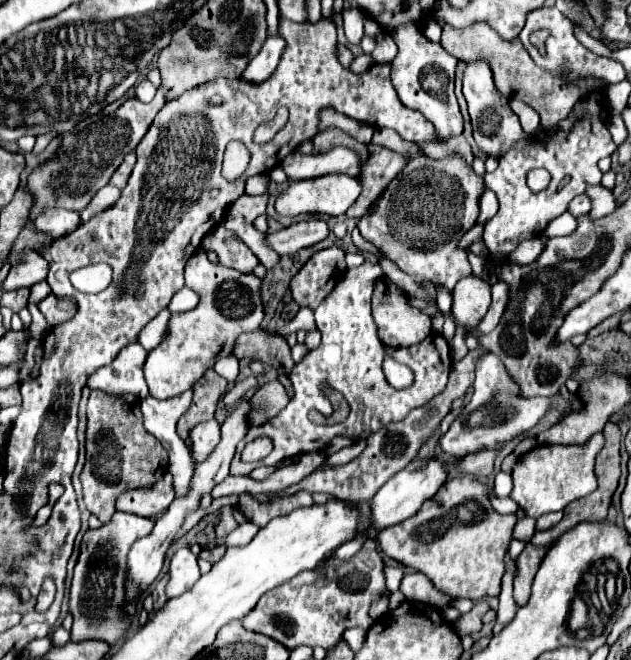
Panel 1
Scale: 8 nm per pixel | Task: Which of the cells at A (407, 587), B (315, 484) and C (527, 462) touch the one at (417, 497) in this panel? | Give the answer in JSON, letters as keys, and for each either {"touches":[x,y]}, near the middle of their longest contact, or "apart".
{"A":"apart","B":{"touches":[389,479]},"C":"apart"}

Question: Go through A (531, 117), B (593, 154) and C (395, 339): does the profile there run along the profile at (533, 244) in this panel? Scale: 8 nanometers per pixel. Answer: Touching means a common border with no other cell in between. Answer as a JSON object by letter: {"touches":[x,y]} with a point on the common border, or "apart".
{"A":"apart","B":{"touches":[519,244]},"C":"apart"}

